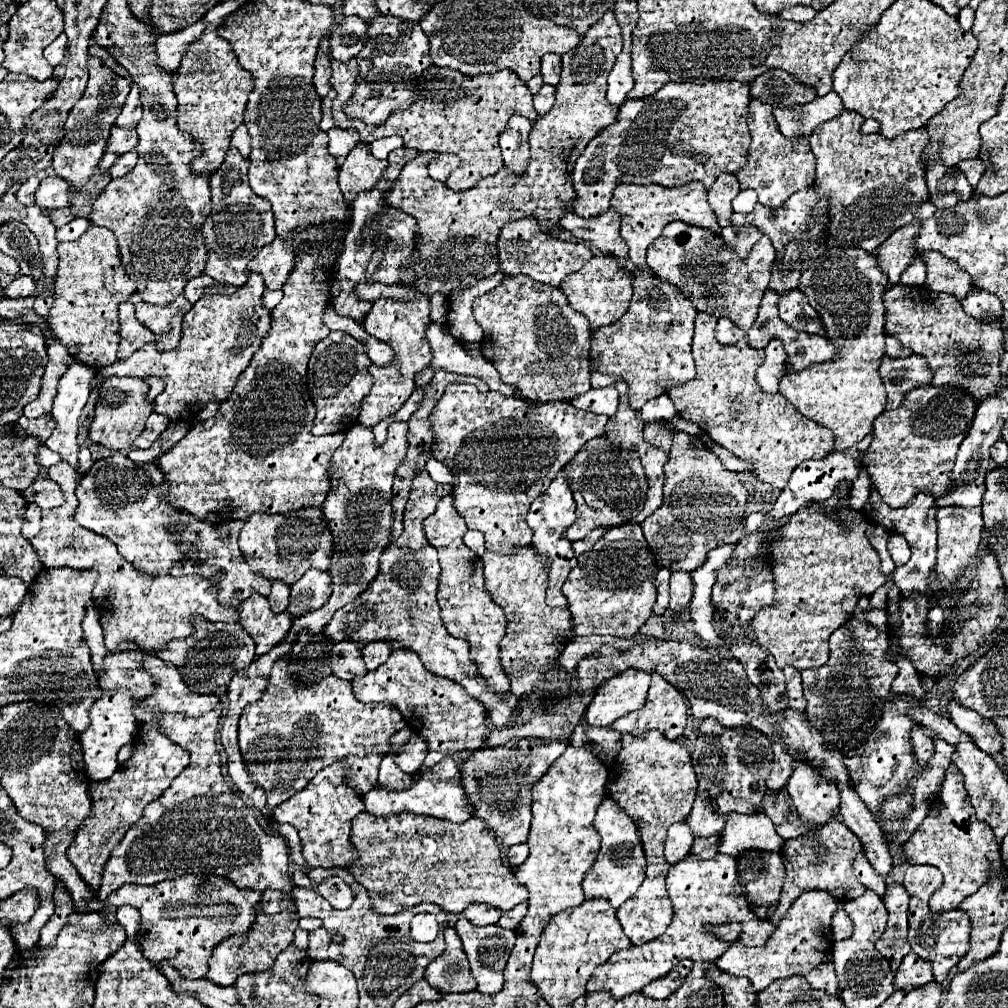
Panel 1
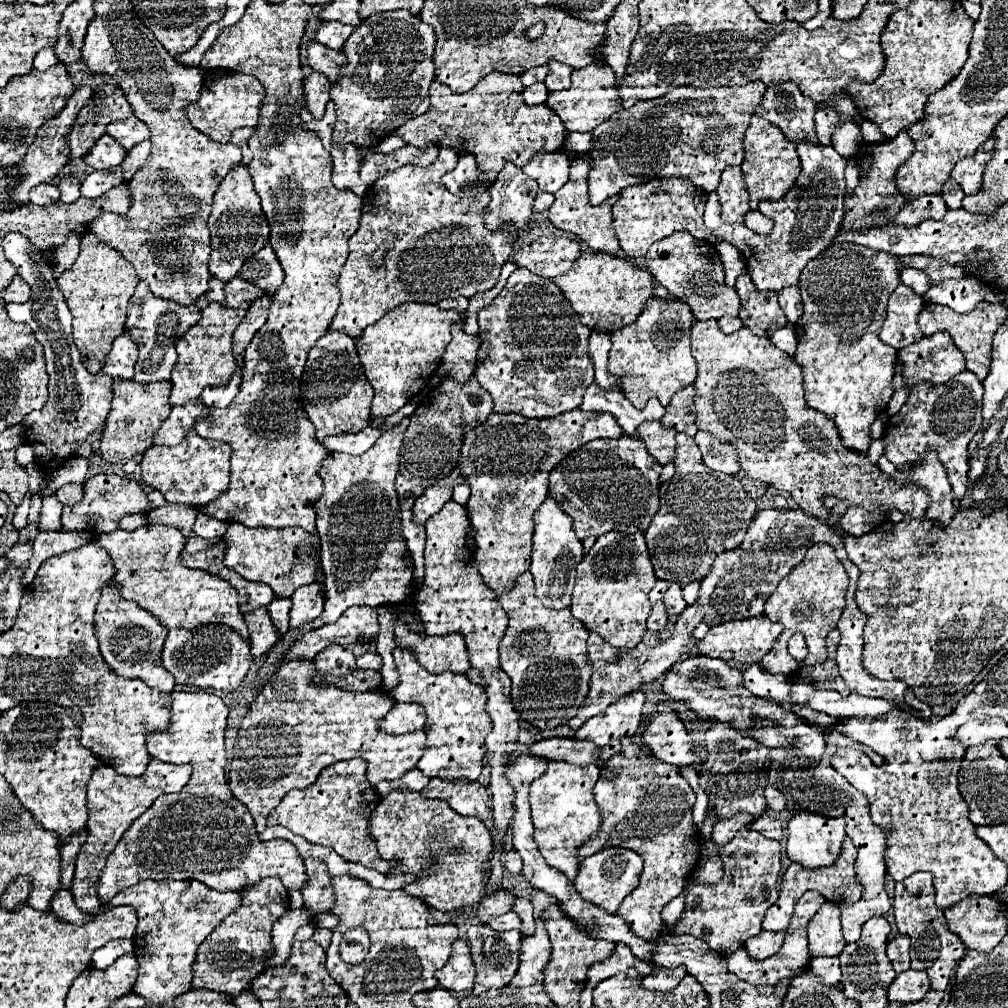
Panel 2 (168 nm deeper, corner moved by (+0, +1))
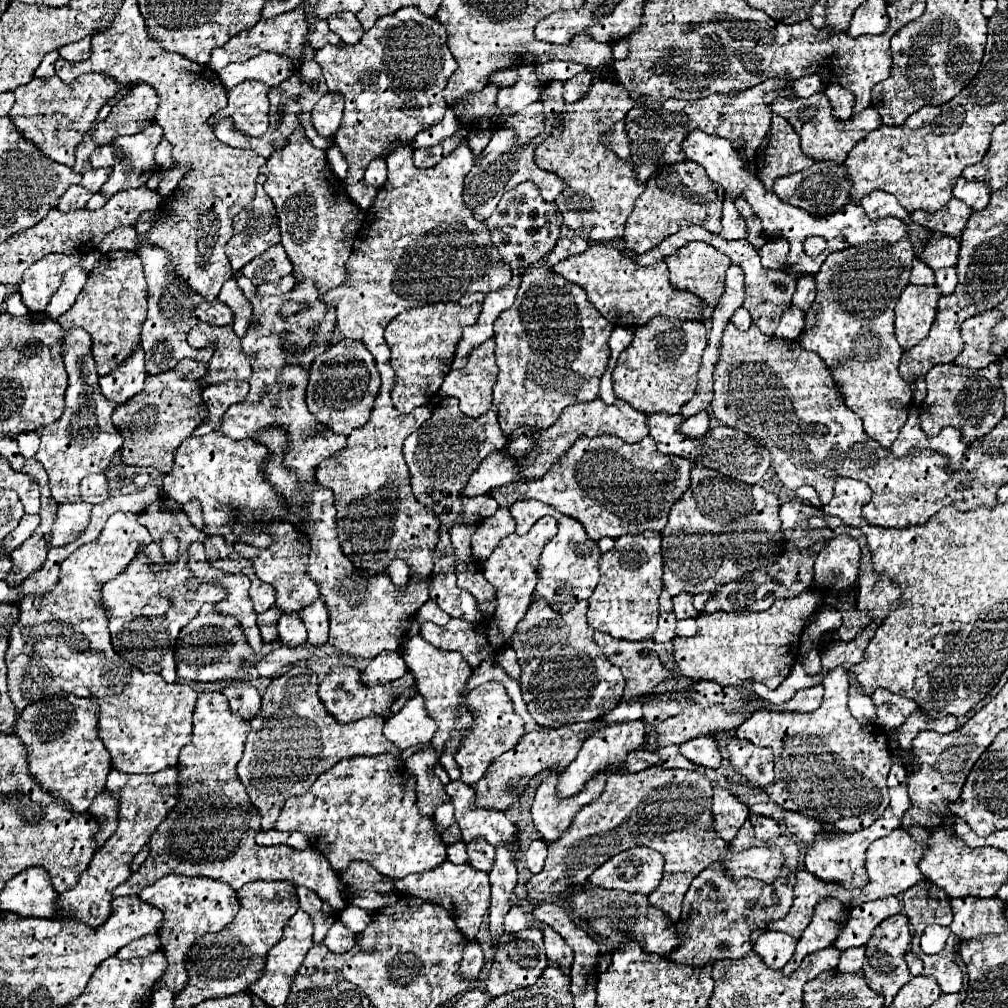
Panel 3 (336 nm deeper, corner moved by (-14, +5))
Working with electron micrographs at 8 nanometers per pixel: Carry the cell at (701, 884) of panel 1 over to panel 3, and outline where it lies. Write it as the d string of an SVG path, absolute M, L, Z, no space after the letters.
M770 932L762 934L753 946L754 952L762 958L762 962L774 970L780 970L796 950L796 938L784 932Z

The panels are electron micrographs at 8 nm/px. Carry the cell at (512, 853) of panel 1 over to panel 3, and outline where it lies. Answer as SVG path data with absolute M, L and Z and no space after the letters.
M544 840L530 842L530 846L526 850L526 856L524 856L524 862L526 862L526 868L532 874L538 874L542 870L544 860L546 860L546 848L548 848L548 844Z

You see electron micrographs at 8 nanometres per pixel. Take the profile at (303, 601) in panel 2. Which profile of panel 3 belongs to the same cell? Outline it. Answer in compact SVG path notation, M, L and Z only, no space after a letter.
M316 598L312 604L302 608L302 622L308 628L308 642L310 644L326 644L328 642L328 606L320 598Z

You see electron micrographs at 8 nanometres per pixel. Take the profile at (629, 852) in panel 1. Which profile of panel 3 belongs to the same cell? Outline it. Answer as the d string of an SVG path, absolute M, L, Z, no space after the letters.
M638 846L612 856L588 878L590 886L650 894L658 888L664 872L664 858L652 848Z

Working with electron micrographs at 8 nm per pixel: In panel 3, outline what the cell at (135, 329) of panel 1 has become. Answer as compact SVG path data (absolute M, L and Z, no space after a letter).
M136 346L130 358L120 362L110 374L100 378L100 390L110 398L116 406L132 398L134 394L142 392L146 380L144 370L144 350L142 346Z

